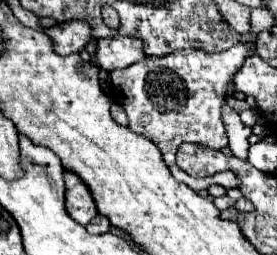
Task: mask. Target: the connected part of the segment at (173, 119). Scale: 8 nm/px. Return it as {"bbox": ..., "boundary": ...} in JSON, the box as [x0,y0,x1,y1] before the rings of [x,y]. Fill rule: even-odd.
{"bbox":[111,42,255,192],"boundary":[[[239,42],[223,52],[203,52],[197,48],[189,48],[189,50],[177,50],[171,52],[167,56],[157,56],[157,58],[143,58],[141,62],[135,62],[123,70],[111,70],[111,92],[115,102],[119,102],[129,118],[129,130],[135,134],[141,134],[145,138],[149,138],[159,150],[161,156],[167,164],[167,168],[171,170],[171,174],[175,176],[175,180],[191,186],[191,190],[199,192],[209,188],[211,184],[219,184],[223,188],[237,188],[239,180],[237,176],[230,170],[219,172],[215,176],[207,176],[207,178],[193,178],[187,172],[183,172],[177,164],[175,164],[175,152],[183,142],[191,142],[191,144],[201,144],[207,148],[225,148],[227,146],[227,134],[221,122],[221,102],[227,96],[227,86],[233,78],[233,74],[243,66],[245,58],[251,54],[251,48],[255,48],[251,42]]]}

